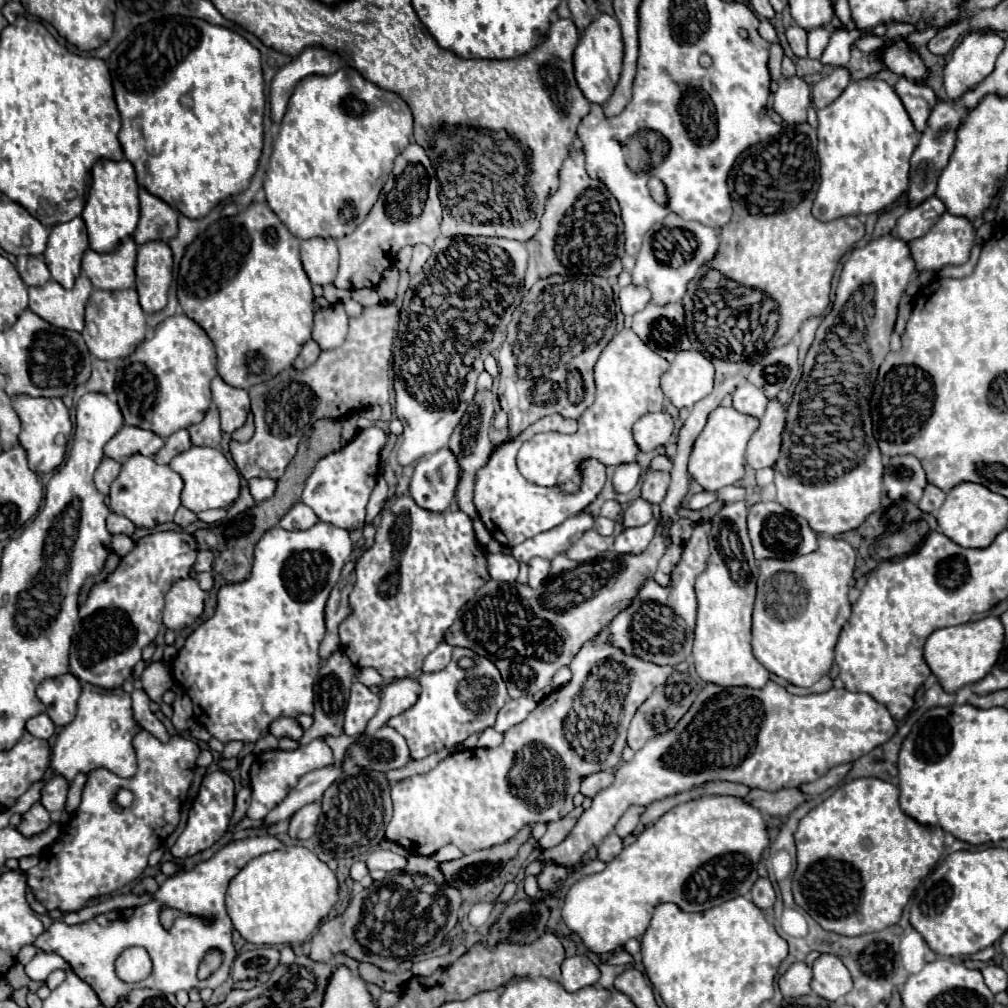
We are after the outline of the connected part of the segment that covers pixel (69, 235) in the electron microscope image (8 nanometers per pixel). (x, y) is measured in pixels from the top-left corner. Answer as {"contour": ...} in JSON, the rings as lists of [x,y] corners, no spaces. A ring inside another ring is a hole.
{"contour":[[[81,217],[53,227],[43,257],[51,277],[65,289],[71,289],[75,279],[81,275],[81,257],[87,247],[89,239]]]}

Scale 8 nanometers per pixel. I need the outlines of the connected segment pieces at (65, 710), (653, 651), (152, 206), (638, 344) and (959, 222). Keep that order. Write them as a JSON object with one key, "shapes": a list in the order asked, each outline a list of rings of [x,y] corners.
{"shapes":[[[[73,673],[45,679],[37,687],[37,697],[45,705],[45,713],[55,721],[55,725],[69,725],[77,715],[77,699],[81,693],[81,683]]],[[[709,523],[695,525],[691,539],[683,547],[681,563],[673,571],[671,585],[661,587],[653,579],[647,579],[643,583],[643,589],[639,589],[639,597],[631,603],[631,607],[627,607],[623,613],[619,613],[619,617],[615,617],[615,621],[611,621],[609,639],[613,647],[621,649],[627,655],[635,655],[643,661],[671,667],[685,661],[691,655],[695,615],[697,615],[697,599],[693,593],[693,583],[695,577],[703,571],[703,565],[707,563],[707,525]]],[[[147,189],[139,191],[141,201],[141,219],[135,229],[135,243],[141,245],[145,241],[167,241],[177,233],[179,213],[173,211],[165,201],[151,195]]],[[[623,329],[619,331],[603,349],[603,353],[599,355],[597,363],[595,363],[595,401],[591,407],[587,407],[583,411],[583,415],[577,419],[577,431],[571,435],[563,435],[563,433],[539,433],[535,435],[531,441],[523,443],[523,447],[517,453],[517,467],[521,471],[521,475],[541,487],[555,487],[559,485],[565,493],[575,493],[581,487],[581,463],[585,459],[597,459],[603,465],[621,465],[621,463],[631,463],[635,461],[635,455],[639,453],[639,447],[633,439],[633,425],[635,421],[651,411],[663,411],[663,391],[659,387],[659,377],[669,369],[669,363],[659,357],[657,353],[653,353],[647,345],[643,345],[643,341],[639,341],[639,337],[631,331],[631,329]]],[[[943,213],[931,231],[909,241],[909,251],[917,271],[939,271],[945,265],[963,265],[973,247],[975,229],[969,219]]]]}

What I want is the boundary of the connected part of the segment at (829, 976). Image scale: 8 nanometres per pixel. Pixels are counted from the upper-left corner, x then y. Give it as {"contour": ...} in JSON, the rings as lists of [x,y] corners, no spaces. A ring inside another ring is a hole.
{"contour":[[[821,955],[813,963],[811,989],[827,1001],[837,1001],[839,997],[847,995],[853,989],[851,975],[849,975],[847,967],[839,961],[839,957]]]}

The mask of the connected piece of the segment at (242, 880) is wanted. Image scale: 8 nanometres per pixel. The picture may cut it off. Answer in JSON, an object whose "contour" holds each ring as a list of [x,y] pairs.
{"contour":[[[291,845],[251,859],[229,883],[225,905],[233,927],[255,945],[305,943],[339,899],[335,873],[313,851]]]}

